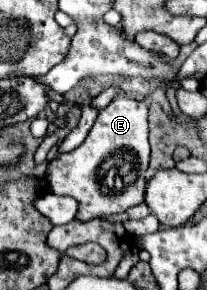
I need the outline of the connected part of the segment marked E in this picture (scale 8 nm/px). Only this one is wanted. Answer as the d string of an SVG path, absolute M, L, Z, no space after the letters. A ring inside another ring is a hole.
M162 88L155 90L149 97L143 101L136 99L128 99L128 97L116 97L108 107L104 107L96 119L96 123L92 125L92 129L88 131L84 143L68 153L58 153L52 161L48 161L46 167L46 181L52 193L56 195L70 195L80 203L78 215L76 219L96 219L102 215L114 215L114 213L122 213L128 207L134 207L138 203L144 201L144 175L150 163L150 143L148 143L148 105L152 102L161 104L164 111L171 110L171 106L165 96ZM106 161L114 161L114 169L112 173L106 173L106 179L102 181L100 175L100 167Z

